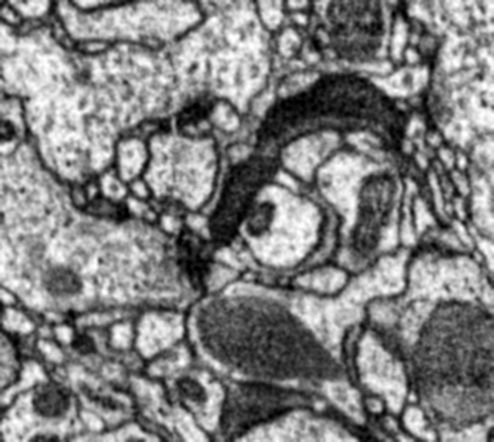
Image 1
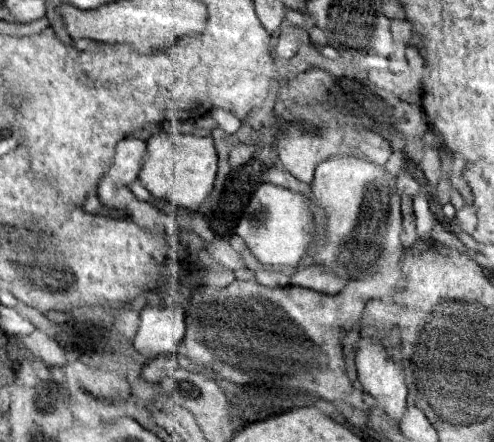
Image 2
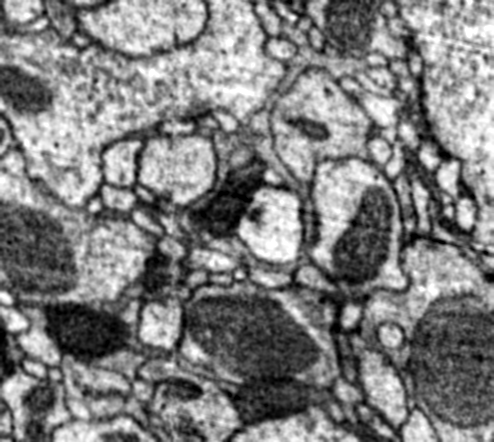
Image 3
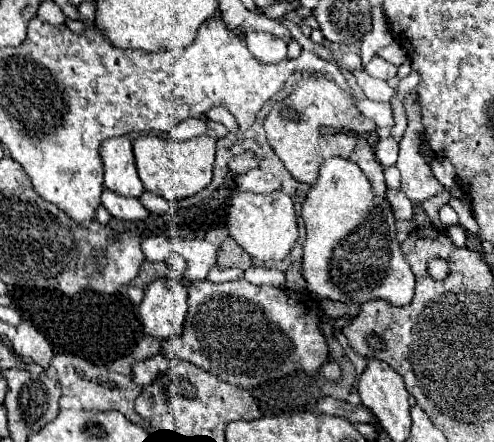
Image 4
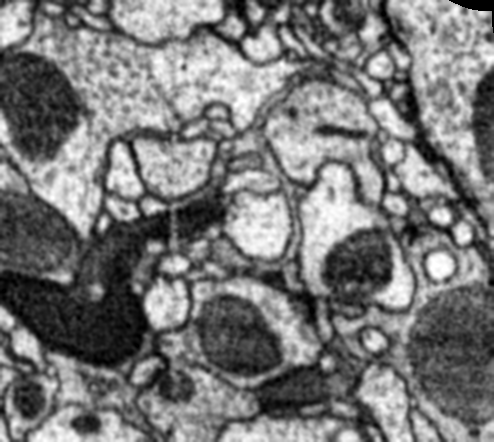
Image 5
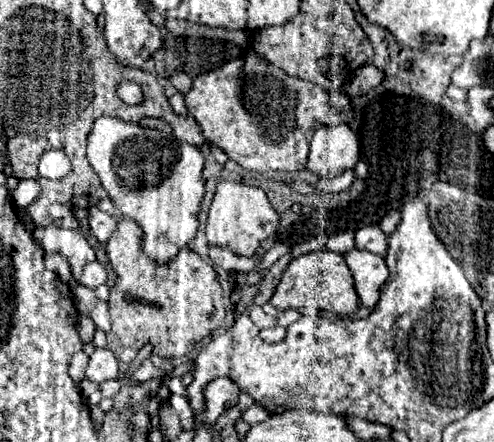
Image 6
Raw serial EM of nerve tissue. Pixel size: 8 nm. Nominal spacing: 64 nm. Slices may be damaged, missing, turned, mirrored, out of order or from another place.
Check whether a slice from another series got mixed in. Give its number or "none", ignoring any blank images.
none

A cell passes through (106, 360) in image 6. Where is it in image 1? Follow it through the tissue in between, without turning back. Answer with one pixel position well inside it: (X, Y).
(407, 81)

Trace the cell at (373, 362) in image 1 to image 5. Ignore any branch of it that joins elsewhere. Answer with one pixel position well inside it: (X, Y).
(381, 391)

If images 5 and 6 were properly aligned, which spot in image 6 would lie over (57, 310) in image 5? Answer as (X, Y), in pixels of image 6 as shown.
(444, 149)

